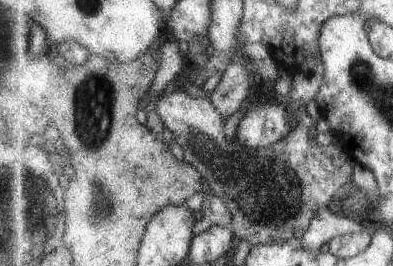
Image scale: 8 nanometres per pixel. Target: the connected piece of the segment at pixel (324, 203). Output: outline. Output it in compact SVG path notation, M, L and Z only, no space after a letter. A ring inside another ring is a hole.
M171 88L165 94L162 95L161 99L155 102L156 111L158 115L161 117L164 126L172 131L173 136L177 139L177 142L184 149L184 156L186 157L186 161L190 162L193 166L197 167L197 170L201 171L201 174L204 175L205 181L207 183L207 187L210 192L219 195L223 200L227 202L227 206L231 208L231 212L235 216L235 222L232 222L232 229L234 233L238 237L238 241L247 240L247 242L251 242L254 247L257 247L261 244L283 244L283 242L287 242L288 240L293 240L293 238L302 237L311 226L311 223L315 218L317 218L317 214L319 210L323 210L323 208L327 208L329 204L331 204L331 200L333 200L333 196L337 193L343 193L344 190L349 189L352 186L353 173L356 172L356 168L359 162L349 154L349 151L345 150L344 147L339 143L339 141L334 141L329 145L318 146L314 142L314 131L315 128L315 120L311 117L311 114L307 111L307 108L303 110L303 116L301 116L301 122L299 122L299 113L298 120L296 121L296 129L287 137L284 138L283 141L277 142L276 145L268 146L264 149L251 148L251 146L245 146L241 141L237 139L234 142L230 142L229 138L227 138L227 122L225 118L223 118L223 114L215 108L215 104L211 102L211 99L207 100L203 97L193 97L188 94L184 89L174 89Z

